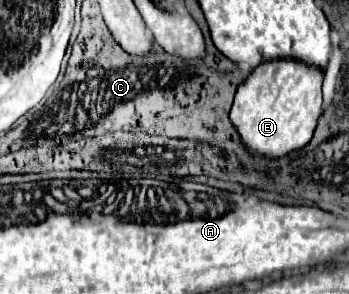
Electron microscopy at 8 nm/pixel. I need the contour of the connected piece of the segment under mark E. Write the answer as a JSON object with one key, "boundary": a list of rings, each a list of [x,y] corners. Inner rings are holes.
{"boundary":[[[273,60],[265,62],[259,68],[251,72],[251,76],[237,88],[235,102],[231,108],[231,124],[237,130],[243,148],[251,154],[251,158],[263,158],[263,160],[279,160],[287,154],[303,148],[309,144],[313,130],[317,126],[317,116],[321,114],[321,82],[323,74],[317,68],[309,68],[305,64],[299,64],[295,60]]]}

